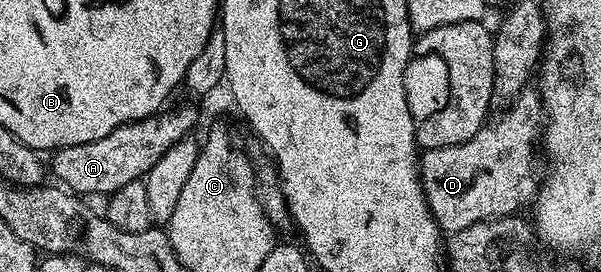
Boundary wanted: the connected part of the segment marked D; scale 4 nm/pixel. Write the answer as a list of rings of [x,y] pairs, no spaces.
[[[527,87],[503,109],[498,118],[487,120],[468,143],[421,150],[422,190],[443,234],[459,233],[472,223],[492,217],[517,214],[538,195],[540,173],[534,170],[534,144],[539,144],[544,132],[541,96],[537,88]]]

